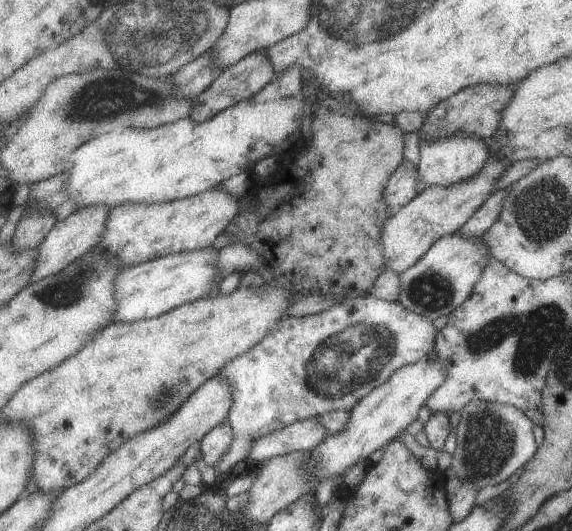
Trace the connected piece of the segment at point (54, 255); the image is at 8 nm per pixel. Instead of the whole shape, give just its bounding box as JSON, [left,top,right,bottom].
[29,204,109,283]

